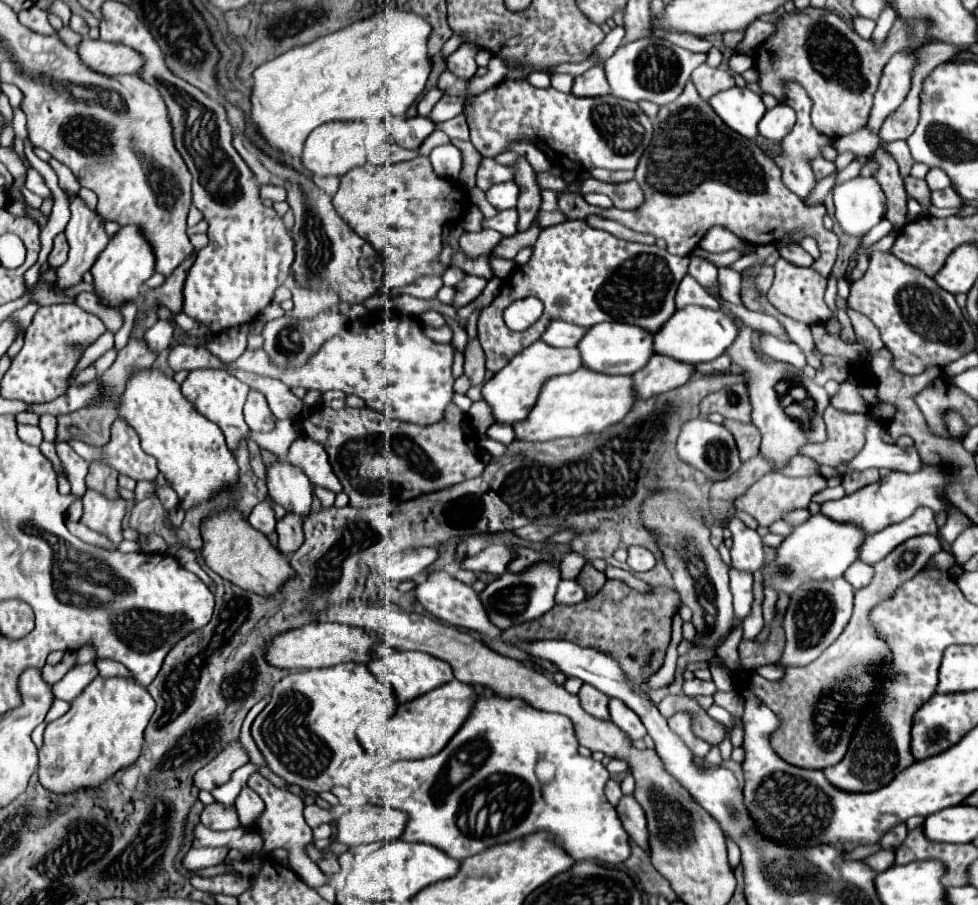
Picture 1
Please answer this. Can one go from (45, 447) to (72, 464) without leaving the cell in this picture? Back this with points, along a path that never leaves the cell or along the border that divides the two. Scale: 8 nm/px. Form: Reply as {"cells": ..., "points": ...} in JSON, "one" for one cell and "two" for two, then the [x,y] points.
{"cells":"two","points":[[56,445],[57,456],[59,456],[59,460],[61,460],[61,466],[63,466],[63,470],[65,470],[65,474],[67,474],[66,478]]}

